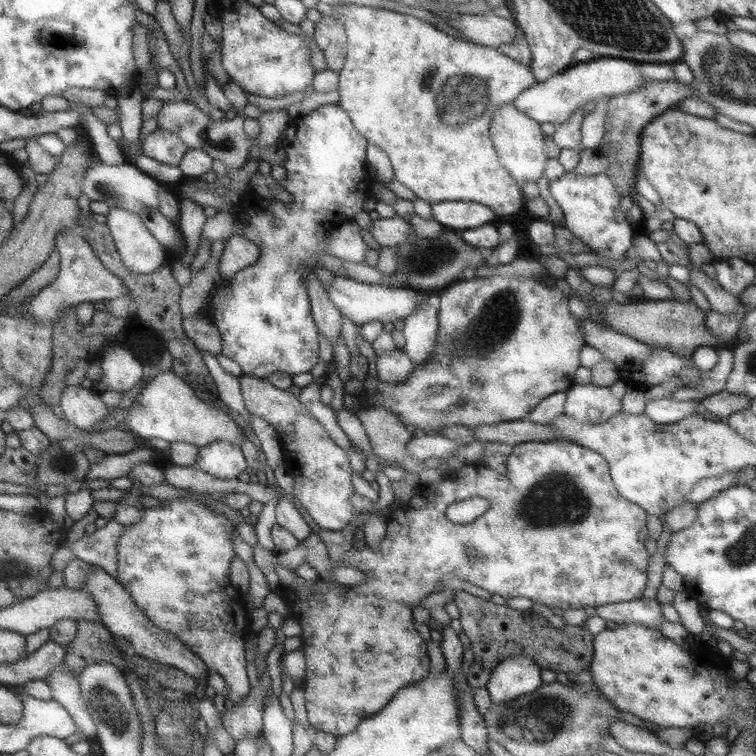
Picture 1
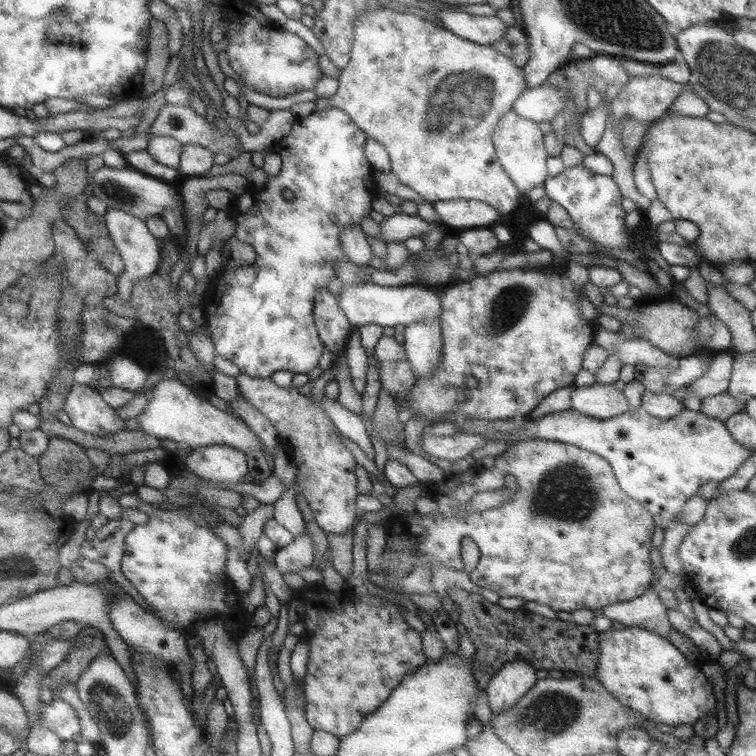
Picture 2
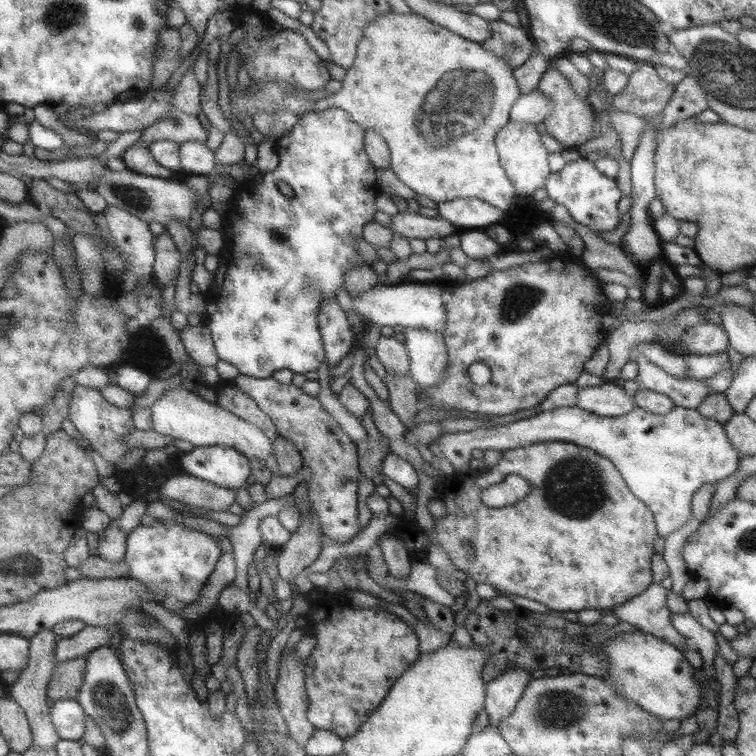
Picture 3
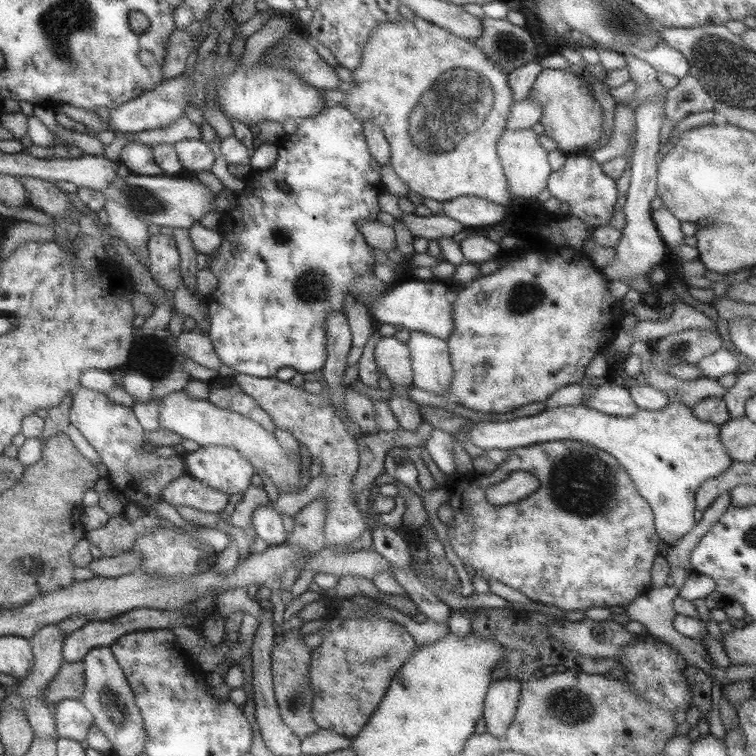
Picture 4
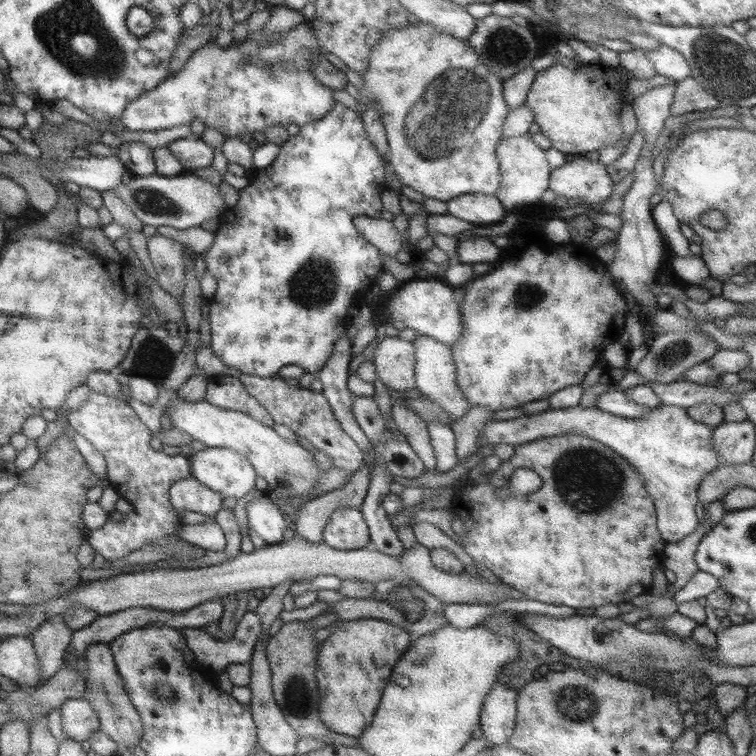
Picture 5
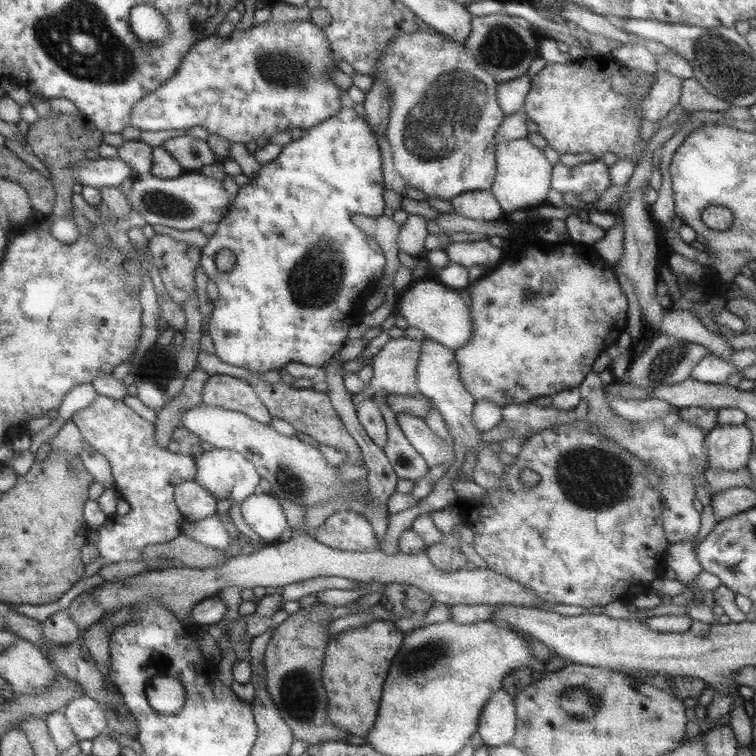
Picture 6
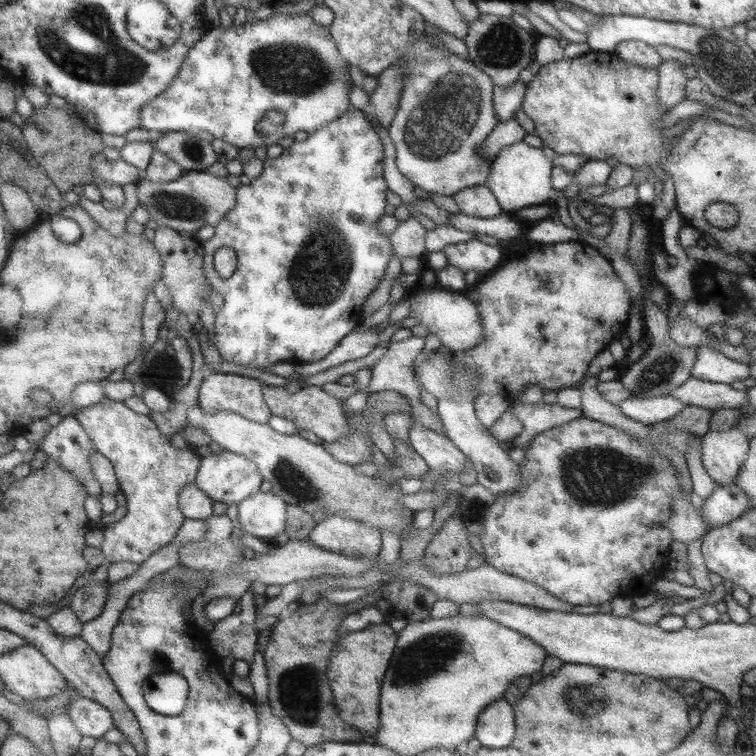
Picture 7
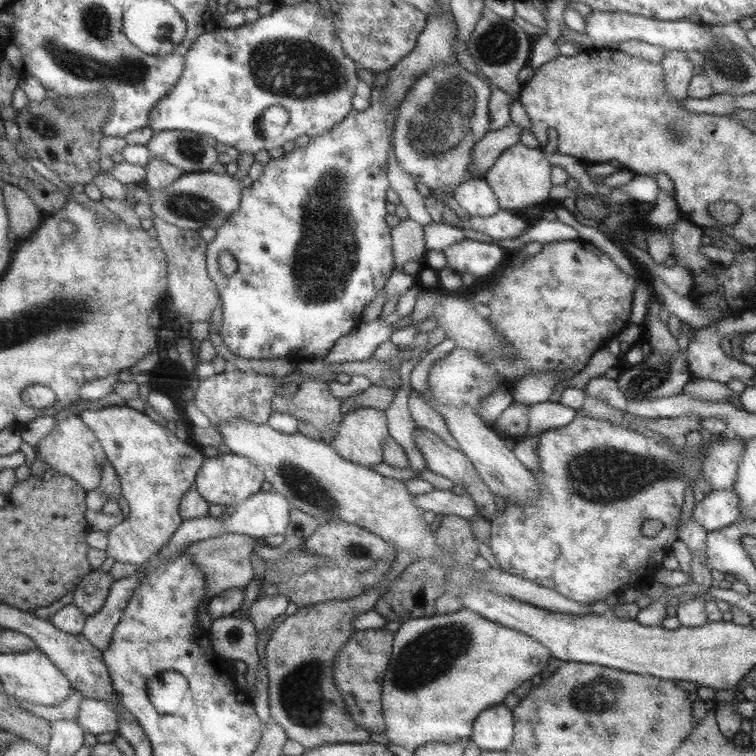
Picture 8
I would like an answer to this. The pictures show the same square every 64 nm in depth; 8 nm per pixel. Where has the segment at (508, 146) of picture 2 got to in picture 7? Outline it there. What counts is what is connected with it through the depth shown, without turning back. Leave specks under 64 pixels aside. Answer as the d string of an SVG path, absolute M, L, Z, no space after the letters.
M523 141L502 147L492 161L492 172L487 186L495 195L503 211L511 213L521 208L545 204L555 197L551 175L554 165L541 148L532 148Z

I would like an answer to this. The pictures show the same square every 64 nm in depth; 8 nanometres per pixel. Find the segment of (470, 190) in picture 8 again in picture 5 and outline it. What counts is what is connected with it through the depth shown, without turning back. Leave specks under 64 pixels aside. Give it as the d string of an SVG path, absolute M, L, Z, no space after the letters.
M462 194L447 202L448 212L457 219L490 226L490 222L500 222L504 214L509 214L495 196L486 194Z

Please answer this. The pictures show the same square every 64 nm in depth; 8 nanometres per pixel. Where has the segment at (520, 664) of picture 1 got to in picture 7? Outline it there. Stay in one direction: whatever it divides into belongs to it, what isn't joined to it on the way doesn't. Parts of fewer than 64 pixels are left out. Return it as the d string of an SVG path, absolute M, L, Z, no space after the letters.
M503 696L479 713L476 739L482 747L502 749L513 744L516 732L515 710Z

